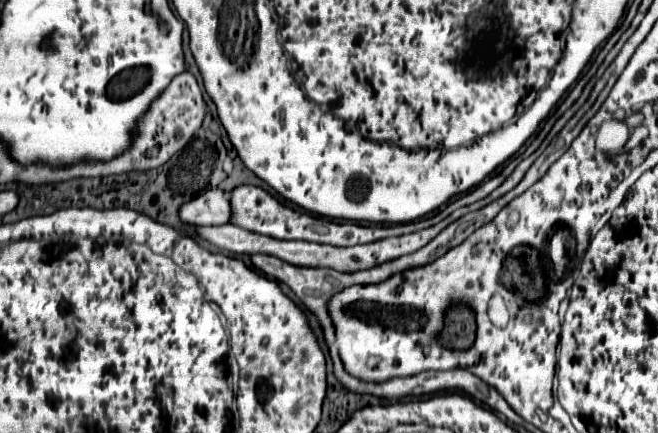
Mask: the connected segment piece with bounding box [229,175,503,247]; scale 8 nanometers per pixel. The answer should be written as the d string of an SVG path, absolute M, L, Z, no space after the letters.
M493 177L481 185L477 185L473 191L469 191L467 195L459 197L457 201L453 201L451 205L447 205L445 211L437 213L435 217L429 219L421 219L421 221L413 221L413 223L403 223L403 225L357 225L357 223L335 223L335 221L327 221L325 217L315 217L303 211L295 211L287 205L283 205L281 201L277 201L271 193L267 193L261 187L255 185L239 185L231 191L231 221L237 227L249 229L253 233L261 233L267 237L275 237L275 239L299 239L299 241L313 241L313 243L327 243L327 245L335 245L335 247L347 247L347 245L359 245L359 243L371 243L371 241L379 241L385 237L393 237L393 235L405 235L411 231L419 231L423 227L429 227L437 221L441 221L445 215L449 215L453 209L463 207L463 203L473 203L479 201L483 197L487 197L499 183L503 181L503 177Z

